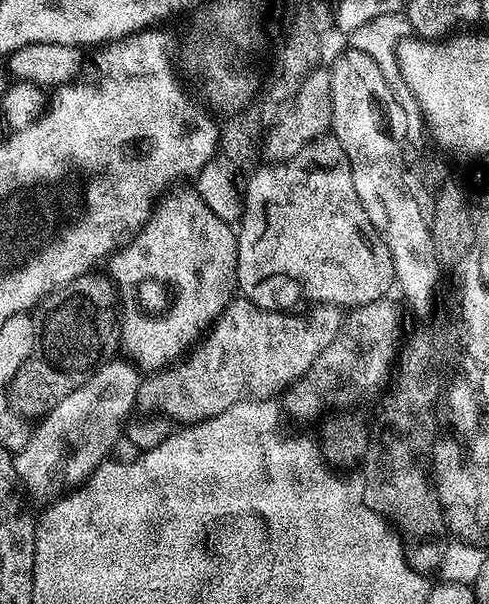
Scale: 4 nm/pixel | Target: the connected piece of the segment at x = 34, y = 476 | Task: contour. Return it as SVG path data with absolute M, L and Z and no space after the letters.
M118 361L104 363L100 369L91 373L89 380L76 388L76 392L68 392L60 404L46 411L39 421L43 422L39 424L38 430L36 426L27 446L16 454L19 473L25 479L27 477L36 489L48 489L49 476L58 476L59 482L66 488L77 488L101 462L113 455L110 453L118 437L123 437L124 427L135 413L133 410L136 409L143 379L133 361Z

